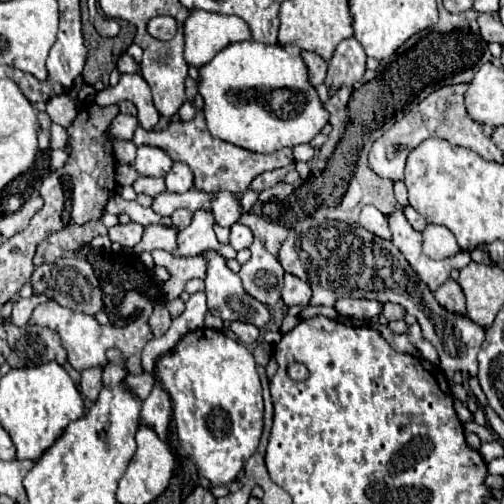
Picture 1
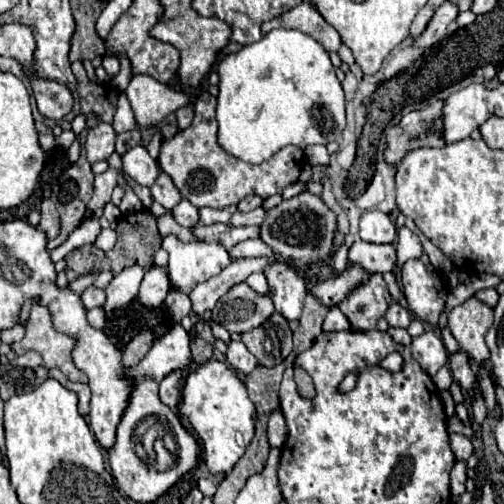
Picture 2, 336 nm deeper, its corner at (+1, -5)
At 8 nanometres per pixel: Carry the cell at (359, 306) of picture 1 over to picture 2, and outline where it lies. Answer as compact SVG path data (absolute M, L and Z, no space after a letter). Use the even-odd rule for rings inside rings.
M371 275L367 281L351 289L349 295L341 303L337 303L337 307L349 319L351 329L367 331L375 329L377 321L385 315L391 303L393 297L389 295L383 277Z

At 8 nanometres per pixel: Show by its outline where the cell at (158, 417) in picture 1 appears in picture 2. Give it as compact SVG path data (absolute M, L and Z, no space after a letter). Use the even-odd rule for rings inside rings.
M173 371L169 373L161 383L159 383L159 397L165 405L177 409L179 399L181 399L181 381L183 381L183 371Z

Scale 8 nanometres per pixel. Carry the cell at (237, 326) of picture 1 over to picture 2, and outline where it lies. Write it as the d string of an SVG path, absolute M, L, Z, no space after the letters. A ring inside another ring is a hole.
M233 341L227 349L227 365L237 373L249 375L257 367L257 359L253 359L249 349L241 341Z

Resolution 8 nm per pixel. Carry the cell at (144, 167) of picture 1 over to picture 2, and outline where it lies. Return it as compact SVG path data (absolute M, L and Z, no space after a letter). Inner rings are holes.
M141 145L129 149L129 151L123 155L123 171L125 171L125 175L129 175L133 181L137 181L139 185L145 185L145 187L151 187L153 181L155 181L157 175L159 175L155 159L151 159L149 153L147 153L147 149L141 147Z

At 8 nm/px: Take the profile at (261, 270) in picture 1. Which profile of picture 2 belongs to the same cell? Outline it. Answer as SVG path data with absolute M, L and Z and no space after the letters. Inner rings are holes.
M247 283L231 287L211 311L211 319L223 325L229 333L247 333L261 327L273 313L269 297L257 295Z

